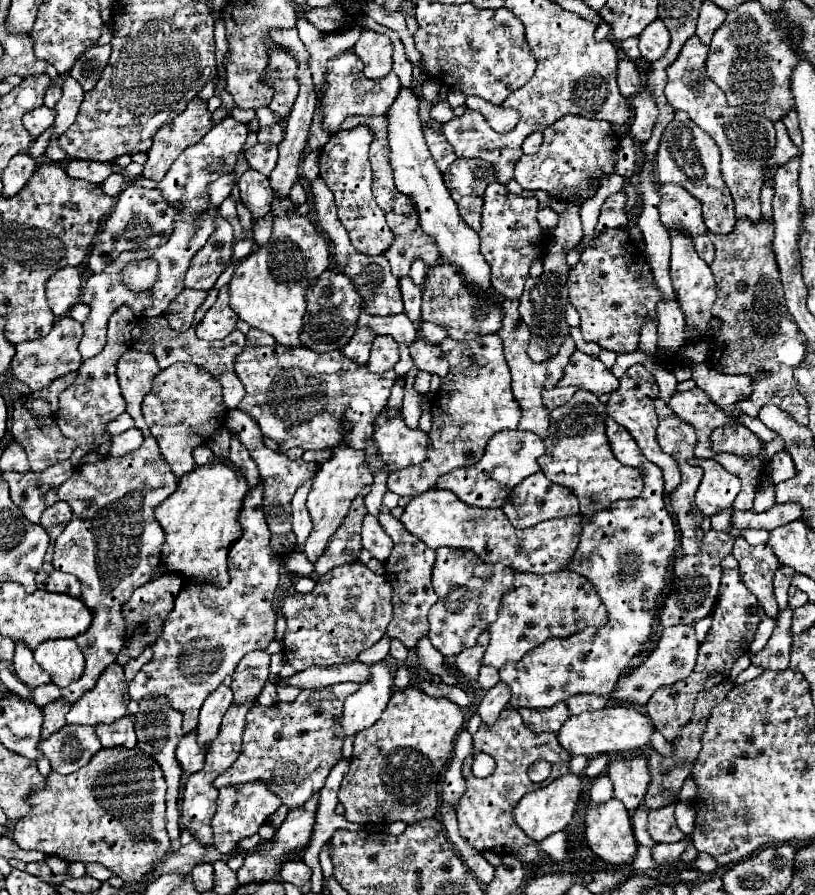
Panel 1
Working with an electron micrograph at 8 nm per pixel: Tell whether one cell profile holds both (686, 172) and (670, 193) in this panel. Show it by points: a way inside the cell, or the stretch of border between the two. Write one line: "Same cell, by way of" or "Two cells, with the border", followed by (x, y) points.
Two cells, with the border (658, 183), (680, 184), (691, 196), (697, 198), (702, 204), (702, 217), (708, 231)

